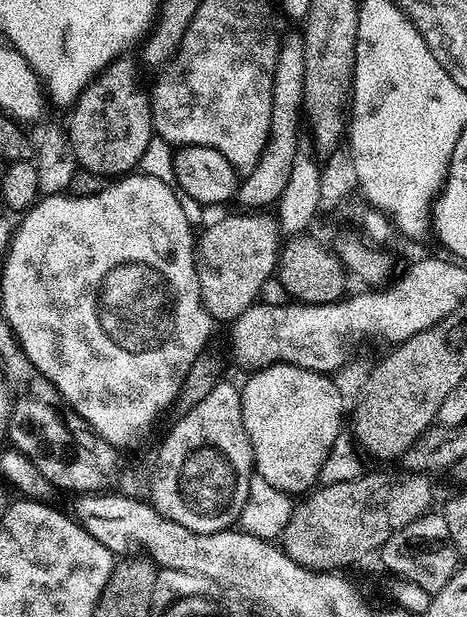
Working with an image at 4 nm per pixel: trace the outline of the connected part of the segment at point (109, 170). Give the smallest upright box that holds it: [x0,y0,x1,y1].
[67,54,154,178]

